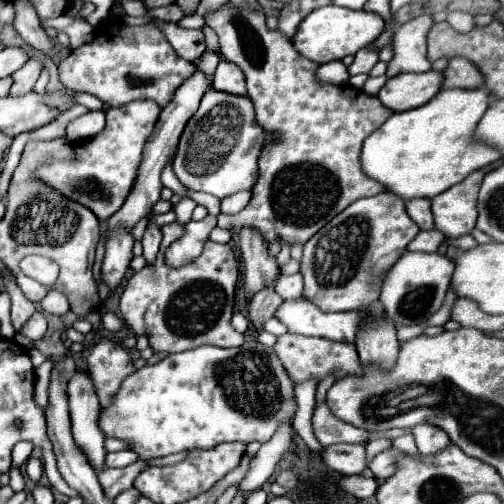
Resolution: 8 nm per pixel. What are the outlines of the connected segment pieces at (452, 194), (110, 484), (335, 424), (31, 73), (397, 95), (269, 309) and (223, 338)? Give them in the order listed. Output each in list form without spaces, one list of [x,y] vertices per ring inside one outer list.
[[[489,167],[473,171],[465,181],[453,185],[445,193],[433,197],[435,229],[445,237],[461,237],[471,233],[477,223],[477,193]]]
[[[137,461],[133,465],[127,465],[123,469],[105,469],[99,473],[99,483],[103,487],[103,493],[113,501],[117,497],[117,493],[131,489],[135,477],[147,467],[145,461]]]
[[[325,401],[315,405],[313,433],[323,447],[333,445],[333,443],[365,443],[365,439],[369,435],[369,431],[355,429],[353,425],[343,423],[337,417],[333,417],[333,413],[325,405]]]
[[[29,59],[17,73],[13,73],[13,85],[9,89],[9,95],[25,95],[33,89],[35,81],[39,79],[41,73],[41,63],[35,59]]]
[[[431,69],[427,73],[401,73],[387,79],[377,97],[393,111],[409,111],[431,101],[439,93],[441,81],[443,71]]]
[[[265,287],[253,295],[249,307],[249,319],[255,323],[265,323],[267,319],[273,317],[279,305],[281,305],[281,297],[277,297],[277,293],[271,287]]]
[[[181,223],[163,225],[163,241],[153,265],[145,265],[133,273],[119,301],[119,311],[125,325],[137,333],[149,337],[149,347],[155,353],[179,353],[197,349],[201,345],[215,347],[239,347],[243,335],[231,327],[233,293],[239,277],[239,263],[231,245],[207,241],[199,259],[191,265],[169,269],[165,265],[165,249],[185,233]]]

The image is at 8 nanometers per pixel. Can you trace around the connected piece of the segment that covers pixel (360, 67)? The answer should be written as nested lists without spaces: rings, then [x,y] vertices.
[[[365,47],[355,55],[355,61],[349,65],[349,75],[368,74],[377,61],[379,61],[379,53]]]

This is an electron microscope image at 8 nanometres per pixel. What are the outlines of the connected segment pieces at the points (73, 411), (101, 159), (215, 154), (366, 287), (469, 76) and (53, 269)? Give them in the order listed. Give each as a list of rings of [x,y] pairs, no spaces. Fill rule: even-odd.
[[[75,371],[67,385],[67,399],[69,399],[69,417],[73,427],[75,443],[85,451],[87,459],[93,463],[97,471],[105,469],[105,435],[97,425],[99,415],[99,401],[93,389],[93,381],[87,371]]]
[[[133,101],[117,109],[111,107],[107,111],[105,129],[87,141],[75,143],[75,161],[47,161],[47,165],[37,169],[37,177],[65,197],[89,207],[99,219],[109,219],[121,209],[133,187],[143,157],[143,145],[153,133],[159,113],[161,107],[155,101]]]
[[[209,89],[203,95],[197,113],[187,121],[179,139],[173,161],[175,175],[185,187],[215,195],[217,199],[251,189],[257,181],[257,161],[267,139],[269,137],[255,121],[253,103],[249,97],[237,97]]]
[[[379,193],[357,199],[303,245],[303,297],[321,311],[347,311],[365,303],[377,303],[387,271],[417,233],[419,227],[407,215],[401,197]]]
[[[453,57],[445,69],[443,89],[461,87],[461,89],[477,89],[483,87],[483,73],[465,57]]]
[[[47,259],[47,261],[21,261],[19,267],[27,277],[31,277],[43,285],[53,285],[59,275],[59,265],[53,263],[51,259]]]

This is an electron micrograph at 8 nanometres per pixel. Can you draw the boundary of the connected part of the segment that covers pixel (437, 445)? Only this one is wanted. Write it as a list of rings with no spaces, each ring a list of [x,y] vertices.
[[[425,423],[415,425],[413,427],[413,435],[415,435],[417,449],[419,449],[421,455],[433,455],[433,453],[445,449],[451,443],[443,429],[437,429],[437,427],[425,425]]]

